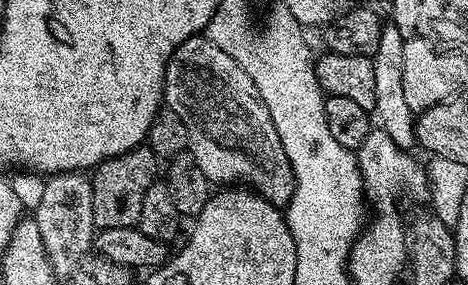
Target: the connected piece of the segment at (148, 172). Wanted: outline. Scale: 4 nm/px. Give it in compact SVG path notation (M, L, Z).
M141 146L96 165L90 179L94 194L92 209L97 229L130 228L139 225L142 198L146 198L146 190L150 190L150 186L157 179L156 164L158 157L151 148Z

